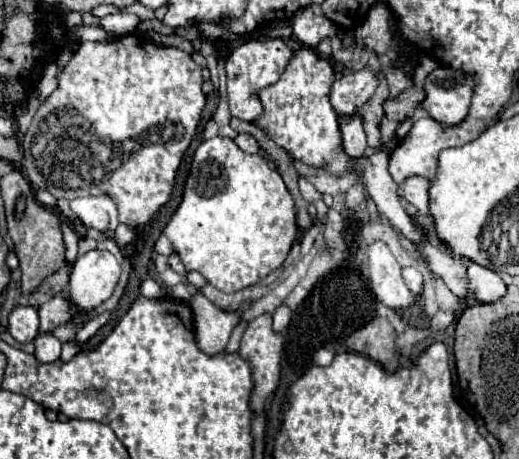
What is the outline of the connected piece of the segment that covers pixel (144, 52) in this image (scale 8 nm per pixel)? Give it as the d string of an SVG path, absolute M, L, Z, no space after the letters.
M122 35L122 37L114 37L106 43L82 43L80 49L74 53L74 59L66 65L66 69L60 75L60 83L58 89L54 91L54 95L50 95L50 99L46 103L42 103L32 119L32 125L28 127L26 135L24 135L24 171L26 177L30 181L30 185L34 189L46 189L50 191L54 197L64 197L68 201L76 199L76 197L88 197L88 195L108 195L120 211L120 223L136 229L136 227L144 227L152 221L152 217L160 211L160 207L164 207L170 199L174 181L176 181L176 173L180 167L180 161L196 133L198 121L200 121L200 113L204 109L204 93L202 93L202 69L194 63L192 55L184 53L182 49L174 49L174 47L160 47L160 45L152 45L150 41L146 41L144 37L138 35Z

